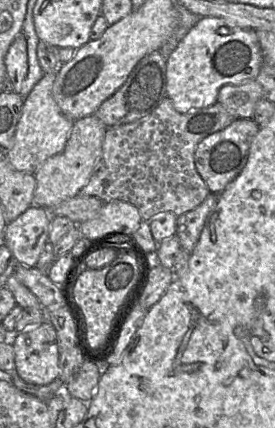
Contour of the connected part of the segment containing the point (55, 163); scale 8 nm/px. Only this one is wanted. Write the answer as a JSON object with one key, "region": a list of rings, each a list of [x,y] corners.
{"region":[[[95,114],[74,121],[63,151],[46,160],[34,174],[36,188],[33,205],[52,209],[79,194],[101,159],[107,129],[108,127]]]}

